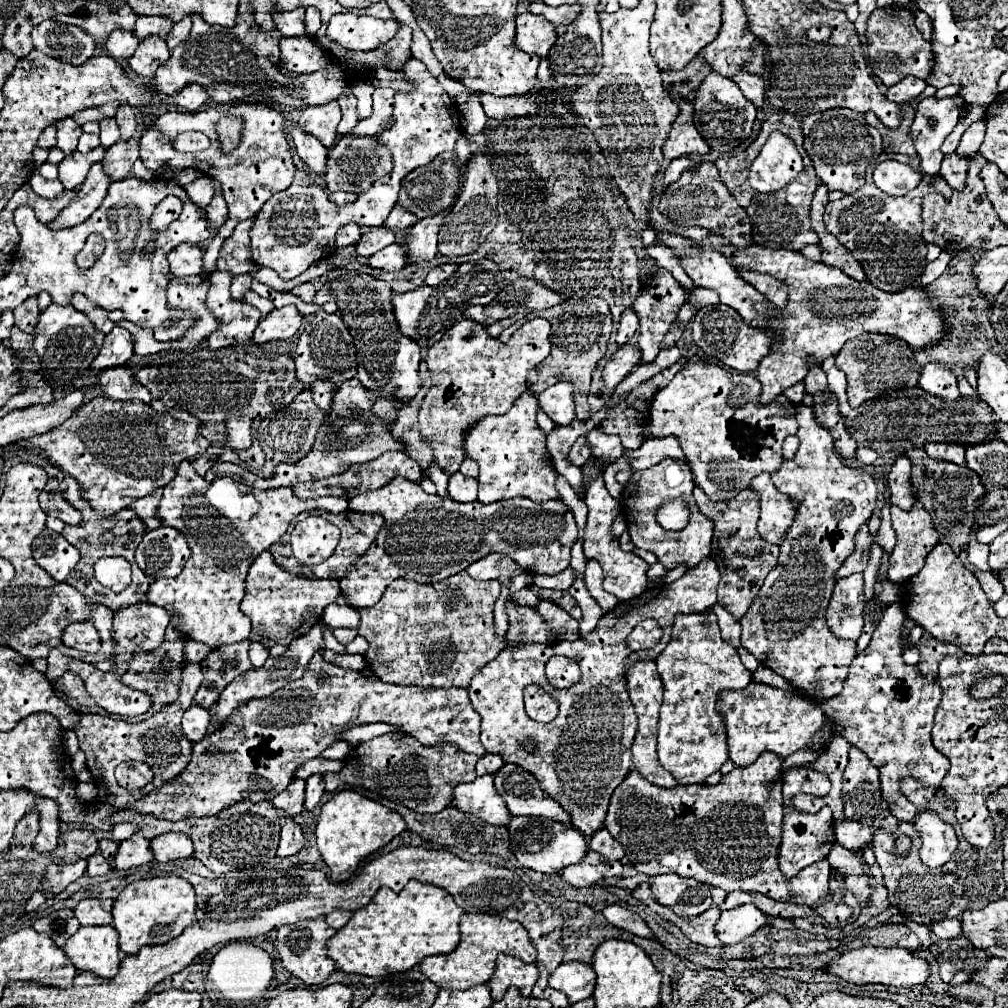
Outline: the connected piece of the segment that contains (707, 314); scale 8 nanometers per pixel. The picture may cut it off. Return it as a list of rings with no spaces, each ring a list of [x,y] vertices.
[[[728,305],[702,307],[694,317],[692,337],[694,337],[696,347],[700,347],[708,359],[714,359],[714,361],[722,363],[724,367],[740,371],[740,373],[756,371],[758,363],[770,353],[770,347],[772,347],[772,333],[770,331],[752,329]]]

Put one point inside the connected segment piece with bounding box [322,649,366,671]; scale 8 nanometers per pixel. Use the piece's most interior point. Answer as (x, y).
(355, 662)

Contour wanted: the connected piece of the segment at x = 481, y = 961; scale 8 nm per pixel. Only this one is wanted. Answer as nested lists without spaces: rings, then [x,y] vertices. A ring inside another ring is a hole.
[[[464,913],[462,921],[460,921],[460,929],[462,929],[462,939],[460,939],[460,945],[452,953],[432,955],[420,963],[420,971],[430,981],[434,981],[438,987],[464,991],[474,985],[482,985],[482,983],[490,981],[490,977],[494,975],[494,961],[496,961],[498,953],[518,957],[524,963],[536,961],[536,949],[528,937],[528,931],[518,921],[510,921],[510,919],[498,917],[498,915]]]

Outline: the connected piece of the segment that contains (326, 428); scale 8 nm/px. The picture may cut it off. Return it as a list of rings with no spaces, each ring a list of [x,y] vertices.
[[[356,379],[340,385],[334,391],[332,407],[326,413],[324,423],[318,427],[312,451],[306,457],[302,457],[298,463],[280,463],[276,467],[274,475],[268,479],[262,479],[262,477],[250,473],[246,467],[232,465],[232,463],[220,463],[220,465],[212,467],[206,473],[206,479],[212,481],[220,475],[228,475],[228,477],[232,477],[248,487],[256,487],[256,489],[276,489],[276,487],[286,487],[286,485],[292,487],[294,483],[300,483],[300,481],[324,479],[330,475],[344,473],[350,465],[372,461],[386,451],[404,451],[406,453],[406,445],[400,439],[394,439],[392,425],[384,425],[384,421],[372,413],[370,397],[372,397],[372,393],[368,389],[364,389]]]

